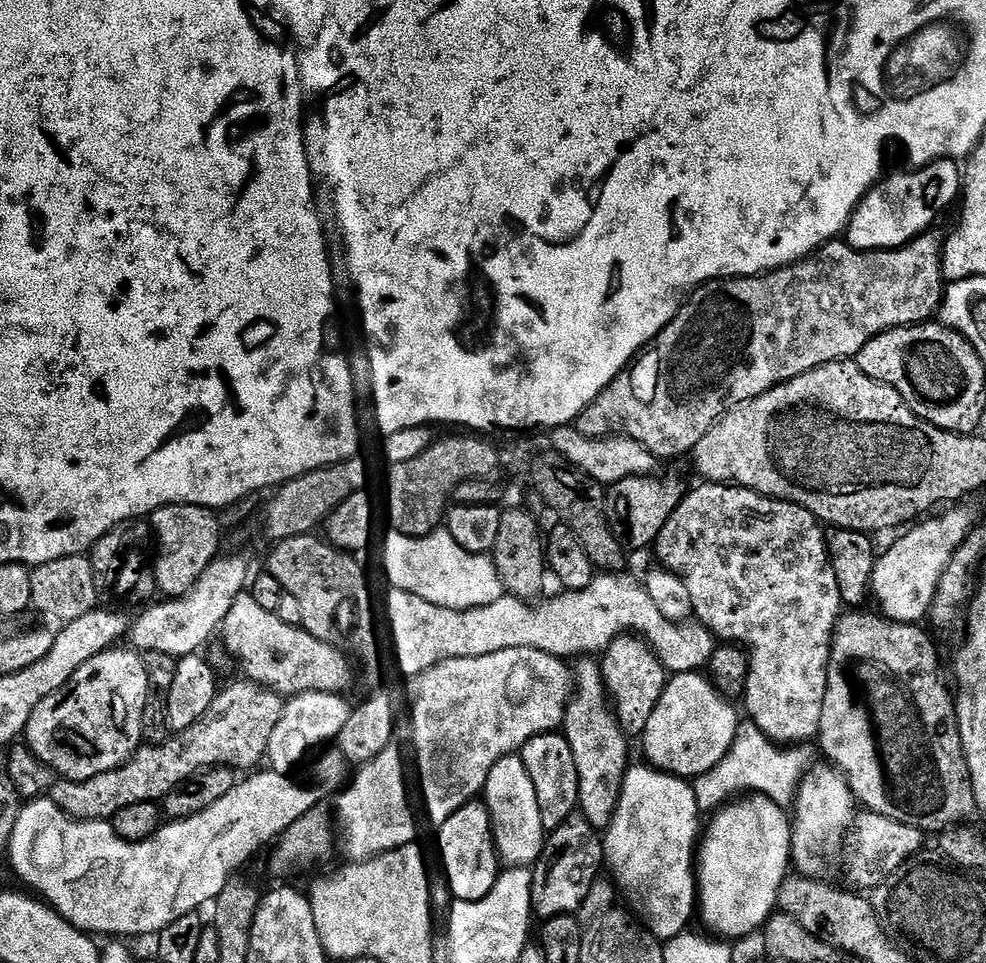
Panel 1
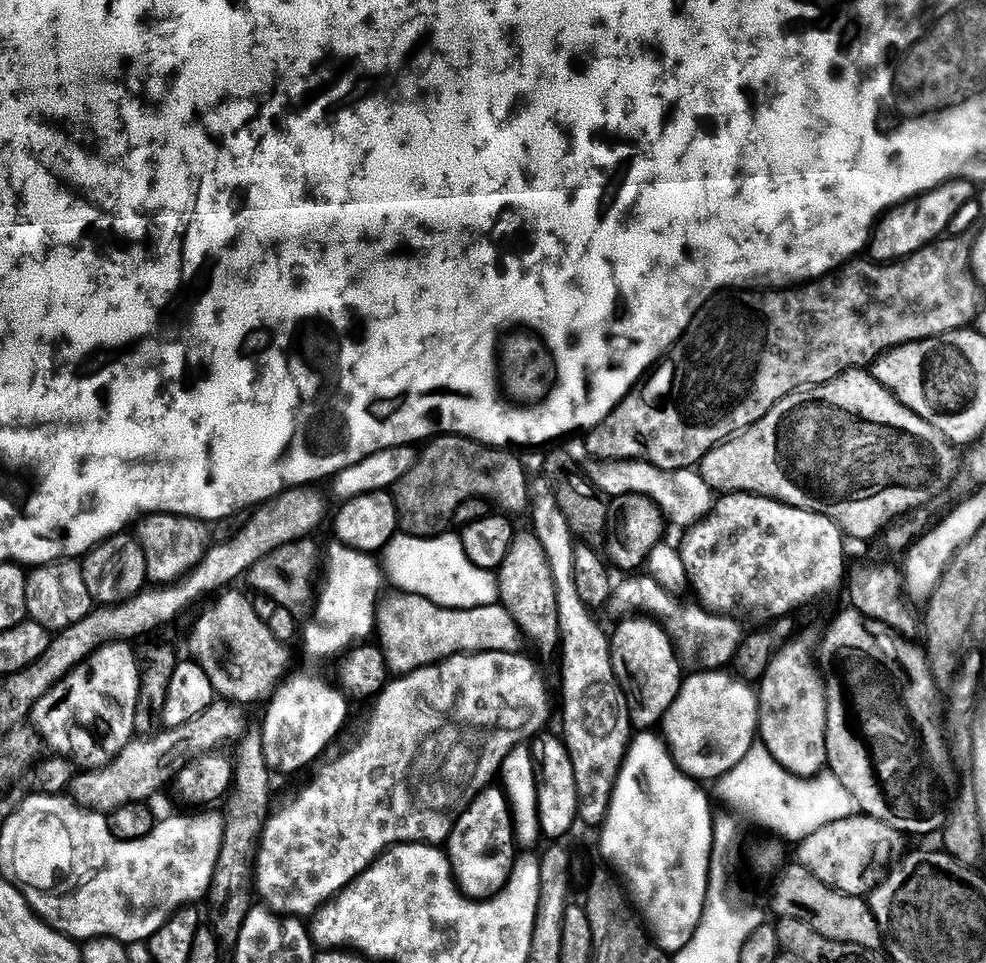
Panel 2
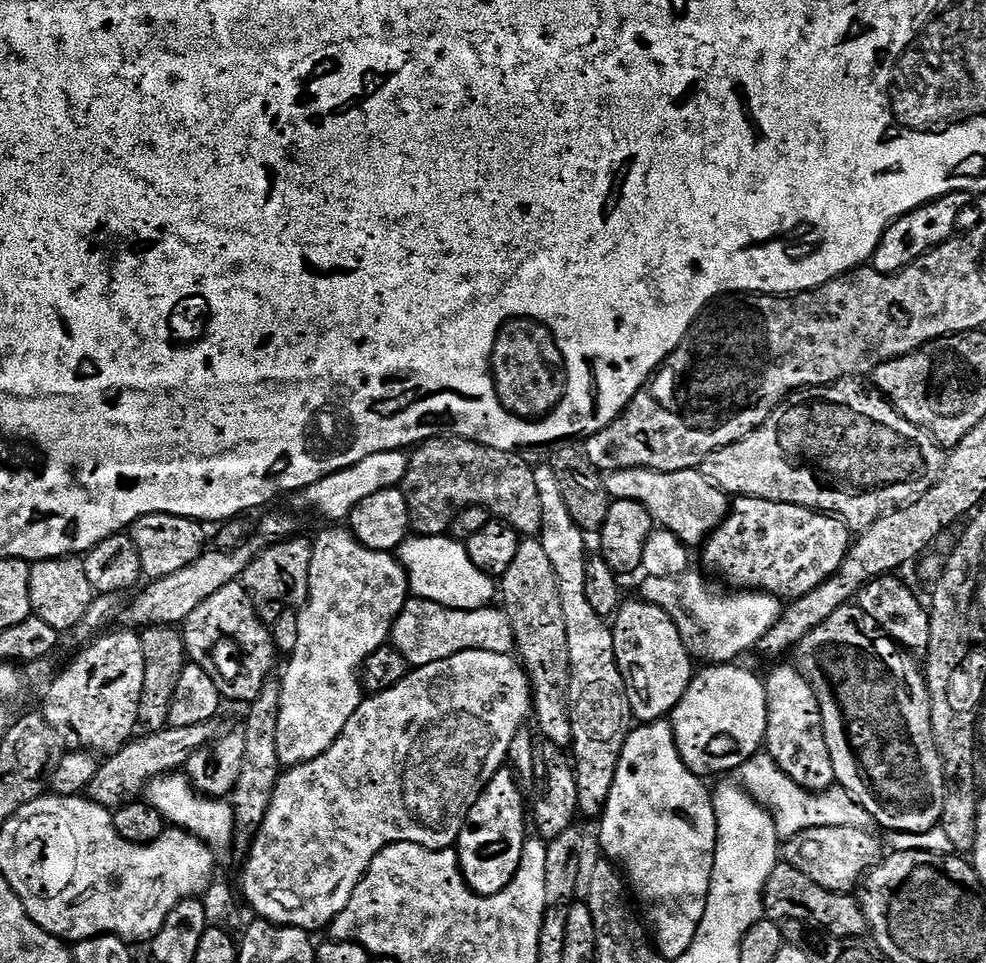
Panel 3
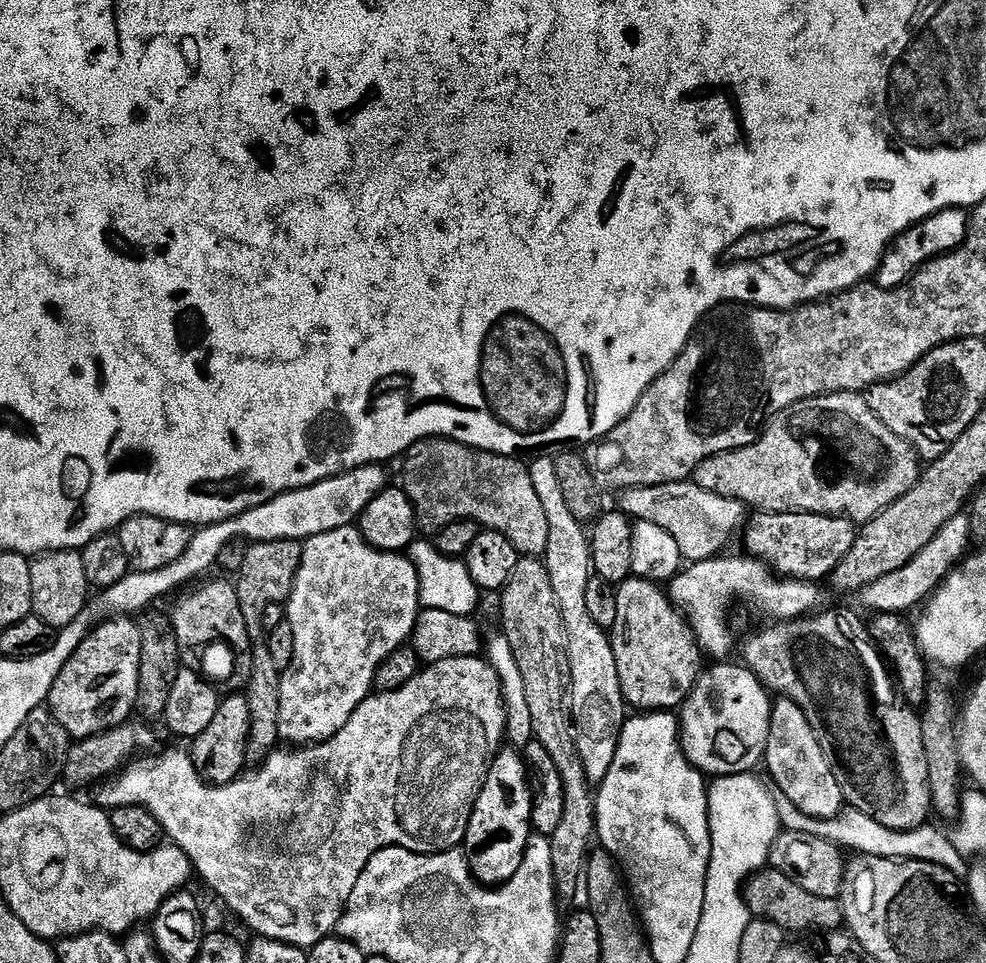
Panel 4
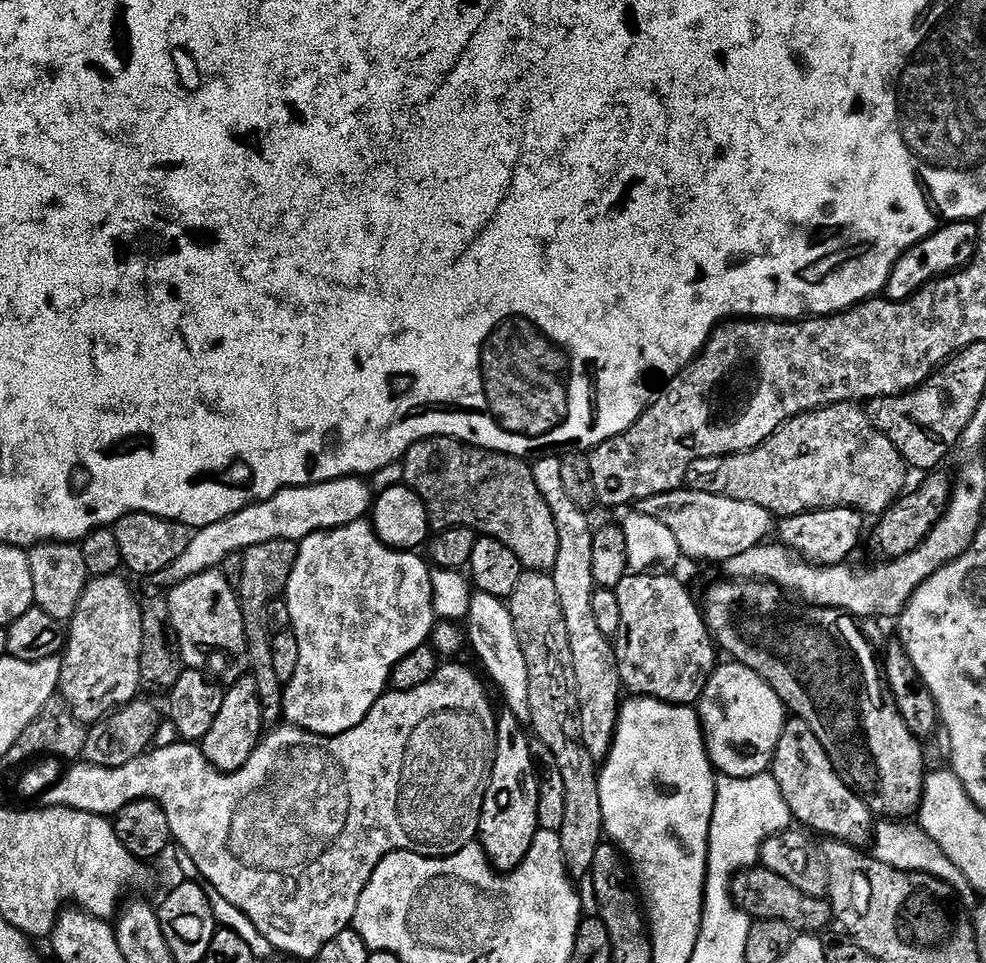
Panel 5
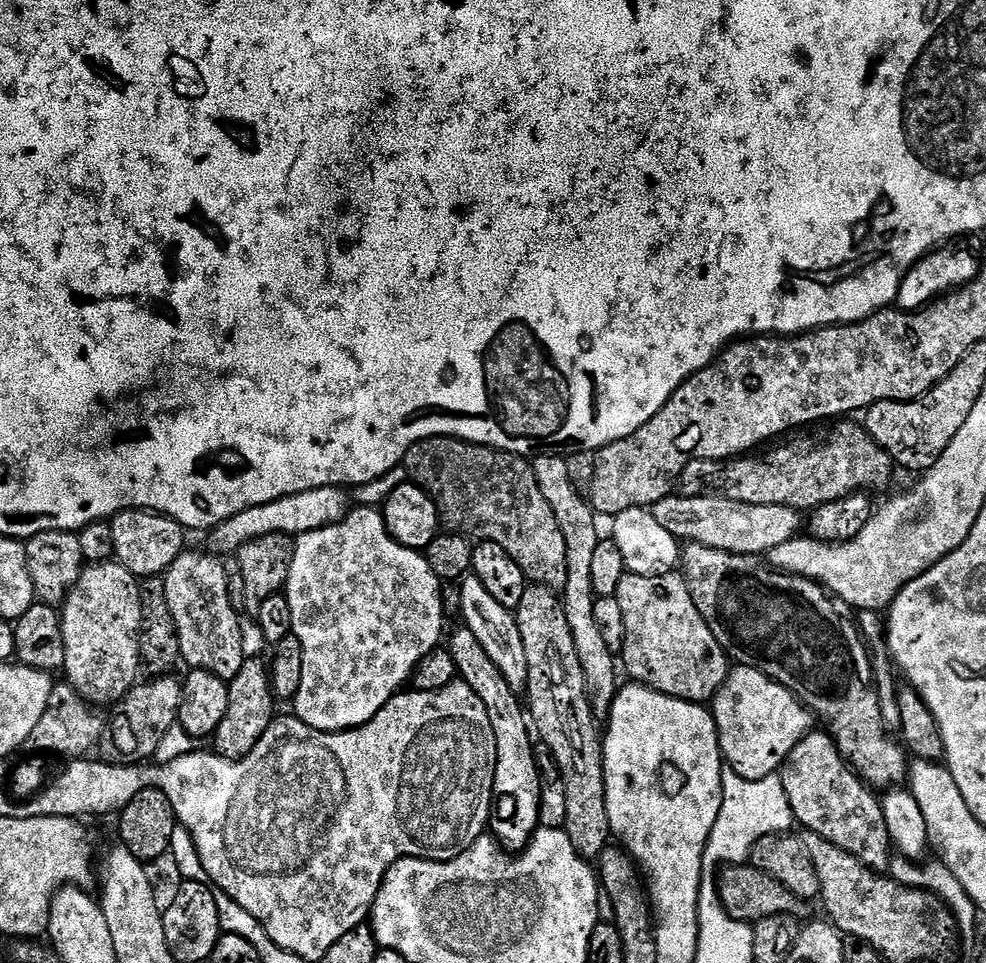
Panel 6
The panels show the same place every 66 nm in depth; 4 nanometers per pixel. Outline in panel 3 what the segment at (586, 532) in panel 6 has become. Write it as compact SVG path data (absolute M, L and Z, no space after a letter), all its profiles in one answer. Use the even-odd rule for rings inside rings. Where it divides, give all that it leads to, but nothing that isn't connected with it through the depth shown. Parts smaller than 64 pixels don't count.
M544 462L534 471L534 486L538 486L538 502L542 508L542 526L538 537L540 545L554 566L558 590L562 598L562 614L566 618L566 638L572 677L568 683L568 717L572 723L571 755L574 757L578 782L578 812L581 817L599 818L610 798L614 774L628 734L634 727L632 707L614 658L614 638L605 617L594 614L586 598L586 564L584 554L586 533L570 518L562 490L551 463ZM605 624L605 625L604 625ZM576 755L576 756L575 756Z

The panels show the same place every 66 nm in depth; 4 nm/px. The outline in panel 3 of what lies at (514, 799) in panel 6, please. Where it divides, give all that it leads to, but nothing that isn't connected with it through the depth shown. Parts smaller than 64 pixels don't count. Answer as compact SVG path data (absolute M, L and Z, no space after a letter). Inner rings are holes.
M505 766L496 772L484 793L478 798L478 802L474 802L474 806L469 810L466 822L460 831L460 837L454 845L456 857L460 859L460 872L464 875L464 880L468 883L469 888L477 896L498 895L500 891L510 885L515 872L520 869L526 835L524 836L524 796L520 793L519 786L521 787L511 767Z

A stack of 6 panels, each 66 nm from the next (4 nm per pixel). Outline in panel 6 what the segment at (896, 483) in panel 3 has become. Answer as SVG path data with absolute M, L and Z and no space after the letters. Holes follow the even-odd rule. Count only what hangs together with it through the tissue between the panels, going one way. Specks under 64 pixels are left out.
M848 422L837 423L840 425L829 434L828 441L809 452L788 444L765 456L691 460L679 478L679 491L686 496L718 496L721 500L743 504L780 504L784 508L815 510L823 504L868 490L864 488L886 487L894 469L892 457L868 437L859 423L844 423Z

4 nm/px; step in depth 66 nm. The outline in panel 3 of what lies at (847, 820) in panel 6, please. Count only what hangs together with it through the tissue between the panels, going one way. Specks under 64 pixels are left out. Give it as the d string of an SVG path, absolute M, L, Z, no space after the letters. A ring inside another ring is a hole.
M776 668L766 676L764 685L768 695L768 717L764 743L781 770L798 786L813 793L823 793L836 784L834 766L830 762L830 750L826 750L824 737L824 713L822 700L816 697L808 680L800 676L796 668Z

